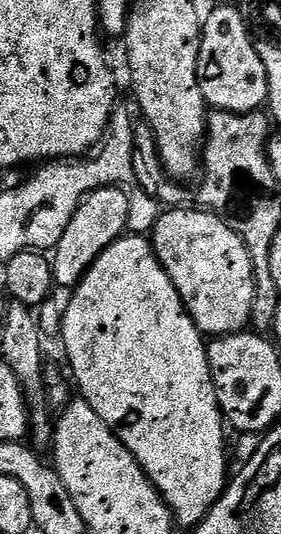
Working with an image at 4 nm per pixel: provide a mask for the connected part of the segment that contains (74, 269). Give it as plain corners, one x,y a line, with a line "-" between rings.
106,186
86,194
77,212
73,212
73,220
69,220
65,236
61,236
61,240
50,255
56,287
78,286
87,269
97,260
97,256
101,256
101,252
105,252
109,244
113,244
128,233
130,207
131,195
122,186

